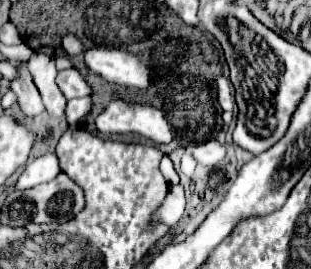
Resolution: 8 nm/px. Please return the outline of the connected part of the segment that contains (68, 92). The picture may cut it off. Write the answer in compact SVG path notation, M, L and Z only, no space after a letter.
M69 68L69 70L59 72L57 84L59 84L59 88L61 88L61 92L65 94L67 100L91 96L91 86L87 84L87 80L81 76L81 72L77 68Z

